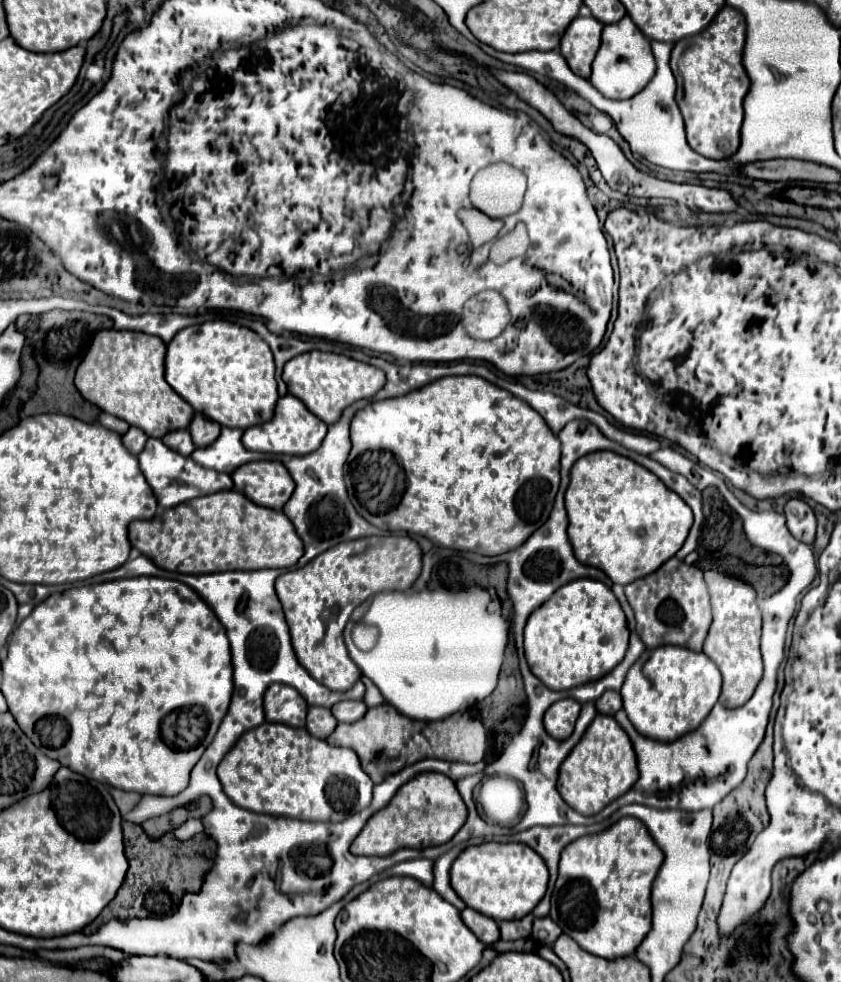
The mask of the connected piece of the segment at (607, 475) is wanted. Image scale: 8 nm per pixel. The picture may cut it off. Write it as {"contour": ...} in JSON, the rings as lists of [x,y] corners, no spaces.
{"contour":[[[595,451],[573,465],[571,483],[565,493],[565,507],[569,515],[569,541],[571,545],[575,541],[575,557],[585,565],[605,571],[607,577],[619,585],[633,583],[635,579],[657,571],[681,549],[693,525],[691,509],[679,499],[679,495],[669,487],[663,487],[663,481],[643,465],[613,451]]]}

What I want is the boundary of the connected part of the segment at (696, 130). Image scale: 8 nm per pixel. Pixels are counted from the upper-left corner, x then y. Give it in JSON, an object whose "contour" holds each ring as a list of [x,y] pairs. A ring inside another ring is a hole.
{"contour":[[[725,5],[705,31],[677,41],[671,53],[671,71],[677,81],[675,99],[685,119],[687,141],[697,153],[709,159],[729,159],[739,149],[743,99],[749,91],[749,77],[743,67],[743,45],[745,45],[745,17],[741,11]]]}

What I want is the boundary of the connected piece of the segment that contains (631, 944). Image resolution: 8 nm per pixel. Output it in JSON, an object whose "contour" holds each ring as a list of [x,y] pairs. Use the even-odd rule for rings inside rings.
{"contour":[[[623,817],[609,829],[577,839],[563,851],[559,863],[559,879],[551,895],[549,917],[559,923],[561,931],[567,933],[577,945],[603,959],[619,959],[633,955],[639,943],[651,929],[651,885],[663,863],[663,851],[655,845],[643,823],[635,817]]]}

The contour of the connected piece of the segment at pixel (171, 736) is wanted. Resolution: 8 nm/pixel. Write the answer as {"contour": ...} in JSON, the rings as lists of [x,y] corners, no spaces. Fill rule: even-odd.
{"contour":[[[161,577],[117,579],[49,595],[13,631],[1,677],[11,715],[47,757],[87,779],[151,795],[177,795],[189,785],[189,773],[213,741],[233,693],[225,627],[191,587]]]}

